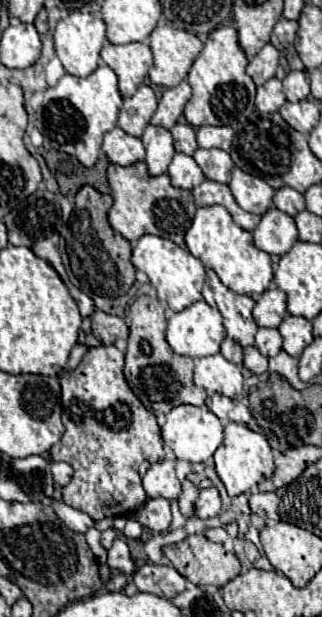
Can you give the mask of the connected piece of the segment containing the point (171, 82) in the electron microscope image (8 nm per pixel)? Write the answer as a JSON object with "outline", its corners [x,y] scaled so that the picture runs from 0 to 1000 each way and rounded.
{"outline":[[[488,42],[463,58],[463,75],[481,94],[463,126],[512,143],[537,143],[581,126],[599,97],[630,78],[606,55],[531,42]]]}

